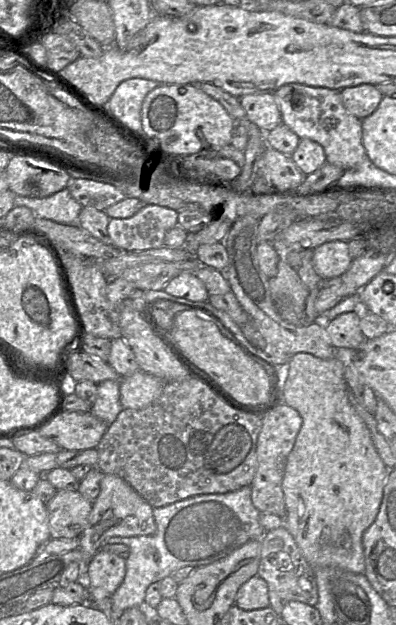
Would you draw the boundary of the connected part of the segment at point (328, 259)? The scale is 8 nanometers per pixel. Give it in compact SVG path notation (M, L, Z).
M347 241L326 242L313 251L313 267L322 280L340 277L352 263Z

